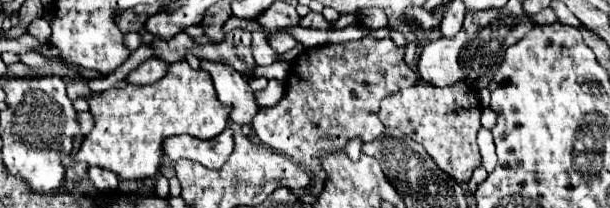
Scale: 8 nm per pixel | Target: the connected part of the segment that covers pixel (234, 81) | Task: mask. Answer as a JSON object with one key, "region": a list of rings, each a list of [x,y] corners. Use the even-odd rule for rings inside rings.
{"region":[[[201,60],[201,68],[211,74],[213,84],[217,88],[217,98],[223,104],[233,106],[231,120],[239,126],[251,126],[251,118],[257,114],[259,106],[245,76],[221,62]]]}

